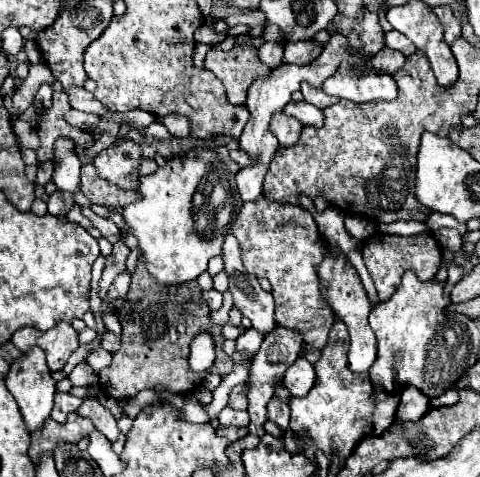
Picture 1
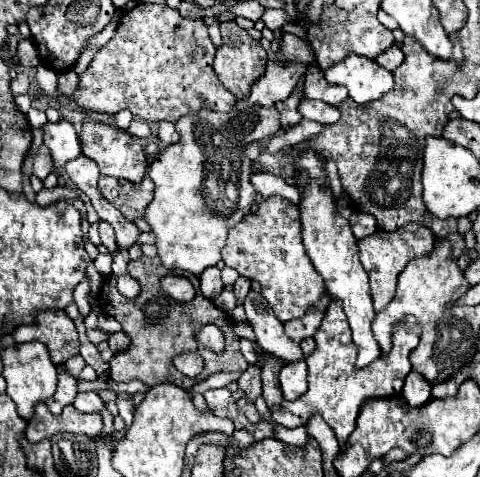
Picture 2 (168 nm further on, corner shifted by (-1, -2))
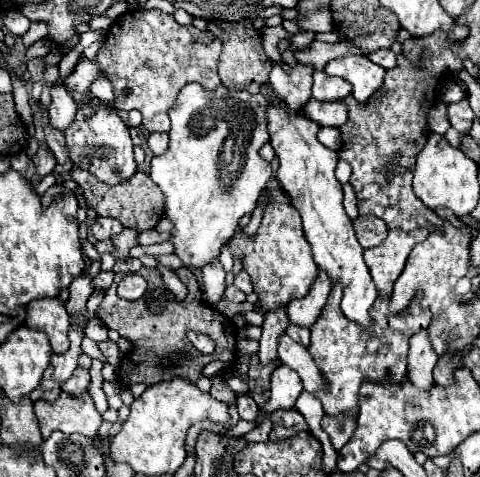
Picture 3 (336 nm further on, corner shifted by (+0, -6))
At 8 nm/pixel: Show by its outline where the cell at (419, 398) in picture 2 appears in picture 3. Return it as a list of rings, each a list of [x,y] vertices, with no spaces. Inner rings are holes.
[[[419,332],[411,336],[409,342],[409,356],[407,356],[407,370],[409,380],[419,390],[429,390],[433,386],[433,368],[437,364],[437,354],[427,340],[427,332]]]

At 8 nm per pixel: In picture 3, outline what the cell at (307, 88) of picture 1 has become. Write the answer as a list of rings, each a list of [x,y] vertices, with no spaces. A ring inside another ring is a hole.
[[[313,72],[313,98],[315,100],[343,100],[351,94],[351,84],[343,78],[327,76],[325,72]]]

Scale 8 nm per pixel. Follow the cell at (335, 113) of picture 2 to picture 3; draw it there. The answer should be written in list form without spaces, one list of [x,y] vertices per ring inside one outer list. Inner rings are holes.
[[[309,100],[303,108],[303,114],[317,122],[319,126],[335,126],[339,128],[347,120],[347,106],[345,102],[319,102],[319,100]]]

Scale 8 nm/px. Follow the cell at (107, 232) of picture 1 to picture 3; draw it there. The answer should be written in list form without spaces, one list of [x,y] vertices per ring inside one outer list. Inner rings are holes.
[[[97,218],[97,222],[91,226],[91,232],[97,240],[113,240],[115,236],[119,236],[119,232],[123,232],[123,224],[119,224],[119,220],[115,218]]]

